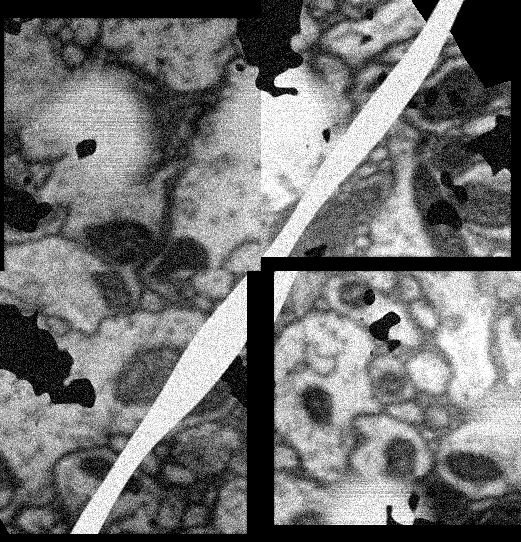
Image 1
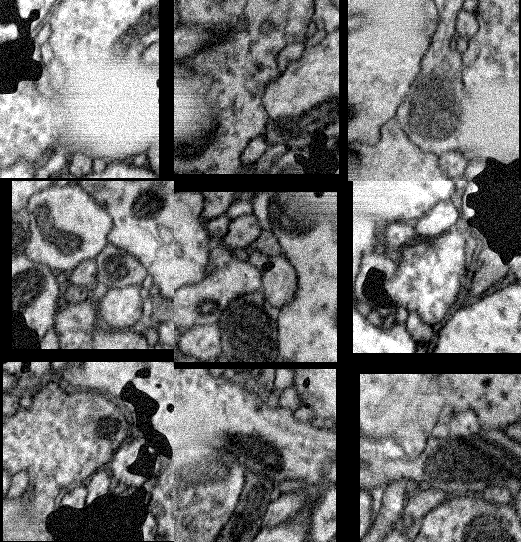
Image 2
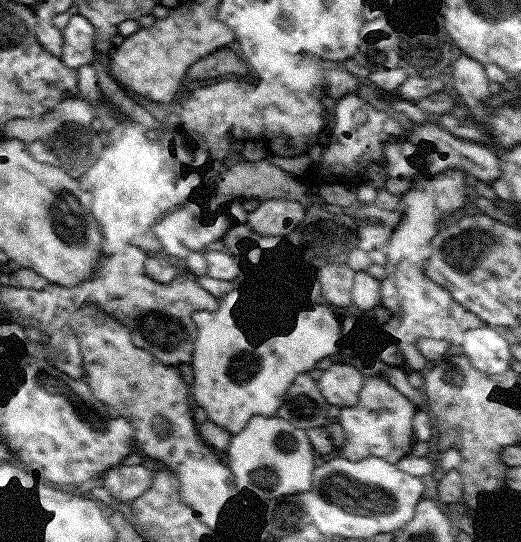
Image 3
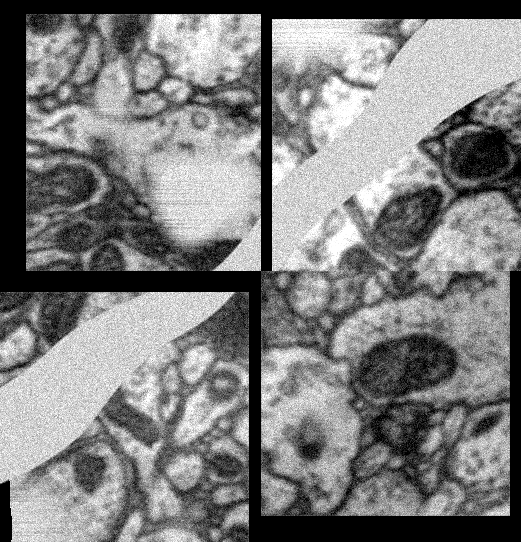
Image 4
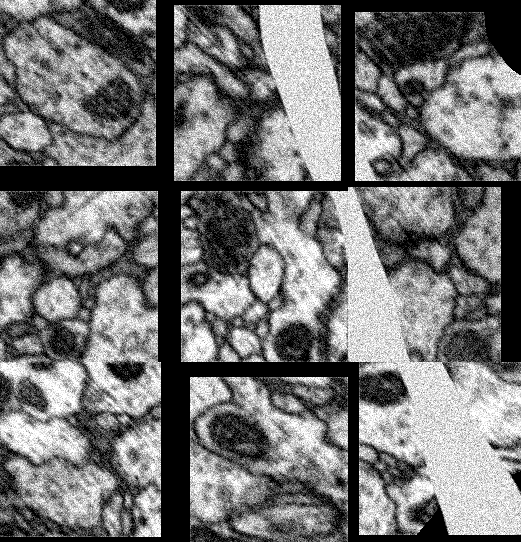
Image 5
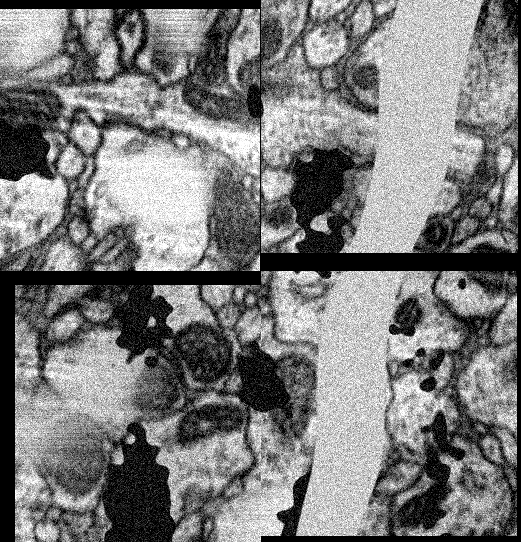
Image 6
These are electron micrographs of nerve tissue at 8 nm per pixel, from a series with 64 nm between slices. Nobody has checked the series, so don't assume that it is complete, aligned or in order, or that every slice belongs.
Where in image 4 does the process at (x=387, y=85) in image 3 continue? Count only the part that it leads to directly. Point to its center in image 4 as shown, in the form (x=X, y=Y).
(x=173, y=91)

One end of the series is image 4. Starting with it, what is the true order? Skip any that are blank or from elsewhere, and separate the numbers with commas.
4, 1, 6, 2, 5, 3

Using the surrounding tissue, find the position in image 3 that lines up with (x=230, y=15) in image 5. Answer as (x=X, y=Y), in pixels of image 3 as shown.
(x=503, y=108)

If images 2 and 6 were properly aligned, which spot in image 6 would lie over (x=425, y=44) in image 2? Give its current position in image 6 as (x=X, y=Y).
(x=92, y=517)

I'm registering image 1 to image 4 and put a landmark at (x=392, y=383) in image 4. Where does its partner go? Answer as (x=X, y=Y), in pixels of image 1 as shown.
(x=205, y=406)

